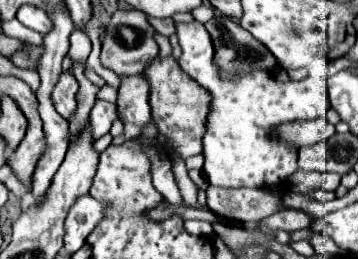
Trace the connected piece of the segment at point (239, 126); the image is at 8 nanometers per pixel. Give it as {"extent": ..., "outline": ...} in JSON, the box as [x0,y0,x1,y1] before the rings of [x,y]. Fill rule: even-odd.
{"extent":[176,21,328,189],"outline":[[[198,21],[192,23],[180,23],[176,25],[178,39],[182,47],[182,59],[180,67],[198,81],[204,89],[212,93],[212,111],[208,115],[208,127],[204,135],[204,175],[210,185],[234,189],[234,187],[264,187],[264,189],[278,189],[282,187],[292,173],[298,171],[296,165],[296,147],[290,147],[286,141],[276,137],[276,129],[282,123],[292,121],[304,121],[304,119],[318,119],[320,115],[326,115],[328,111],[328,87],[324,79],[306,77],[302,81],[278,81],[270,71],[258,71],[256,73],[238,73],[232,79],[220,79],[218,71],[220,67],[214,61],[214,45],[206,31],[206,27]]]}

